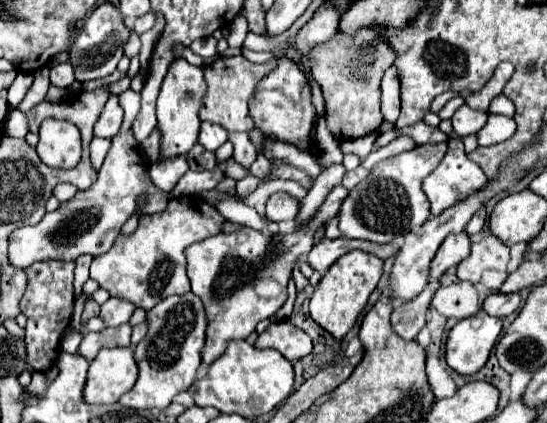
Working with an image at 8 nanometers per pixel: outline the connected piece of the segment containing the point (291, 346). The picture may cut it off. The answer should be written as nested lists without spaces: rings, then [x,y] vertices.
[[[289,321],[271,323],[255,341],[257,349],[277,349],[285,359],[303,359],[311,353],[311,337]]]

